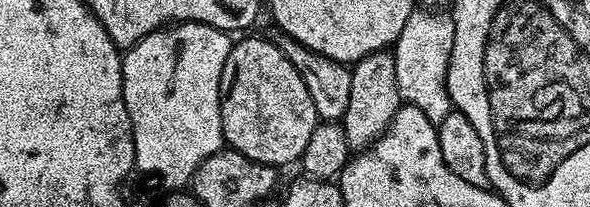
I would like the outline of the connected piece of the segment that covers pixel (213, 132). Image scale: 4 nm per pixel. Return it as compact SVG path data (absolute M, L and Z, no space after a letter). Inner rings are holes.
M180 22L153 31L137 44L126 47L122 55L123 99L133 132L135 170L143 174L156 174L163 181L164 191L182 191L200 164L224 149L221 72L225 72L225 60L229 60L232 45L232 35L226 30L200 22Z

